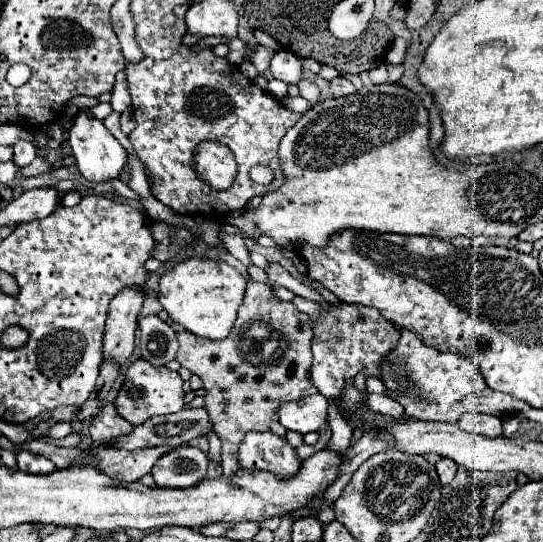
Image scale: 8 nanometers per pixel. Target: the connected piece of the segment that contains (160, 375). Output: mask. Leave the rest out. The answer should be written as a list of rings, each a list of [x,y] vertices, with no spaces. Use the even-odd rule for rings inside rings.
[[[137,359],[125,371],[125,381],[117,393],[115,409],[131,425],[137,425],[137,423],[145,423],[145,419],[151,419],[155,415],[167,415],[167,413],[181,411],[185,405],[183,397],[185,397],[183,379],[179,377],[177,371],[171,371],[165,365],[155,367],[145,359]]]

